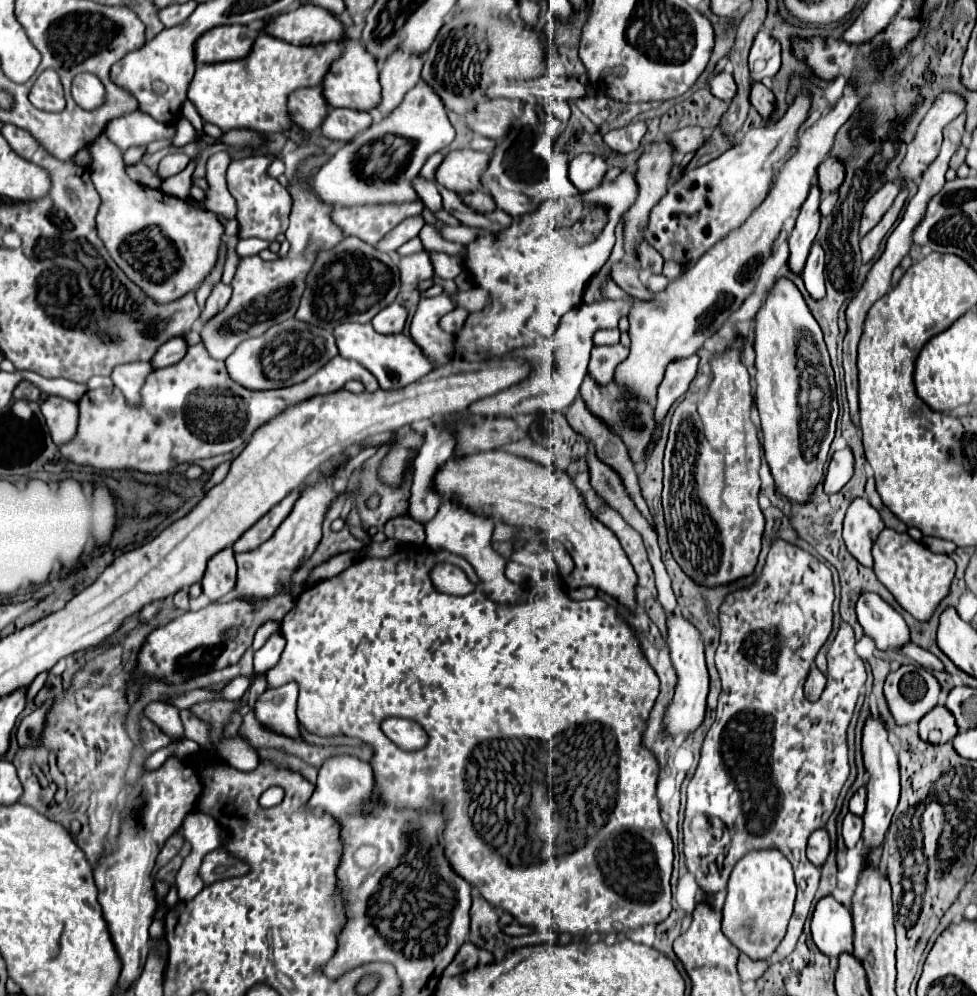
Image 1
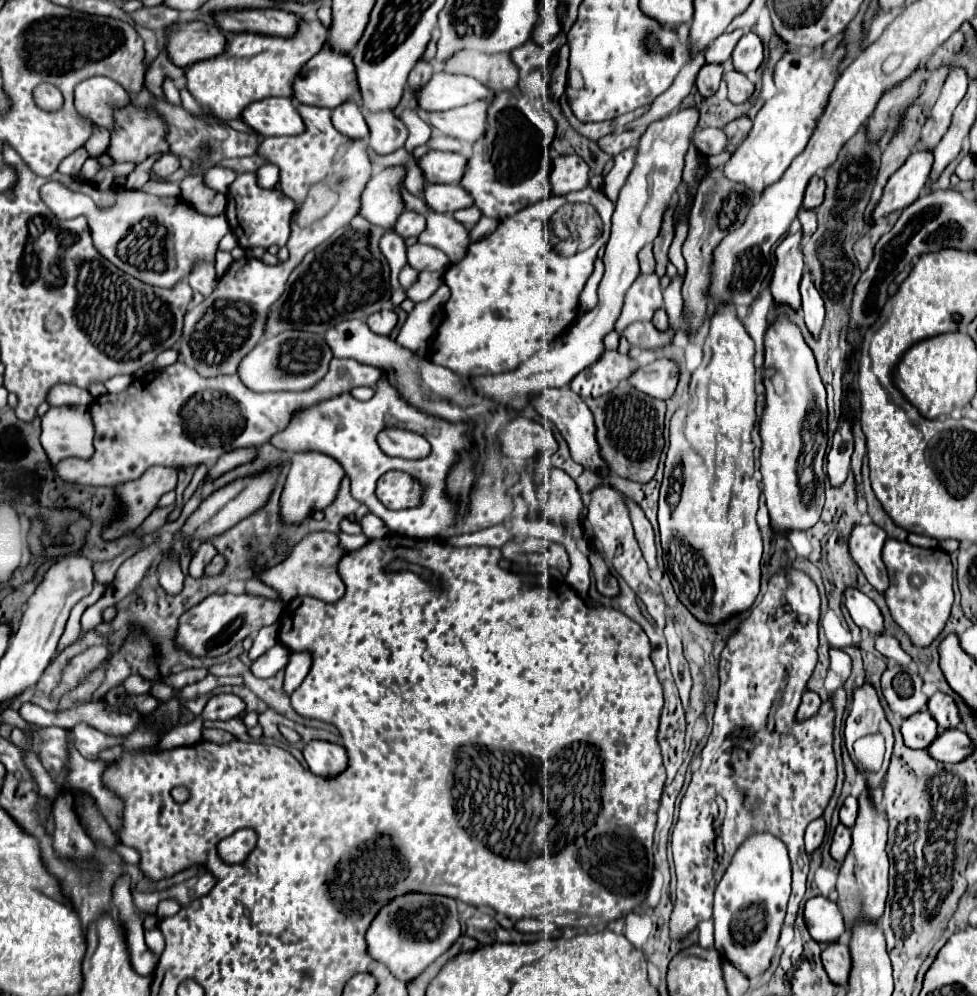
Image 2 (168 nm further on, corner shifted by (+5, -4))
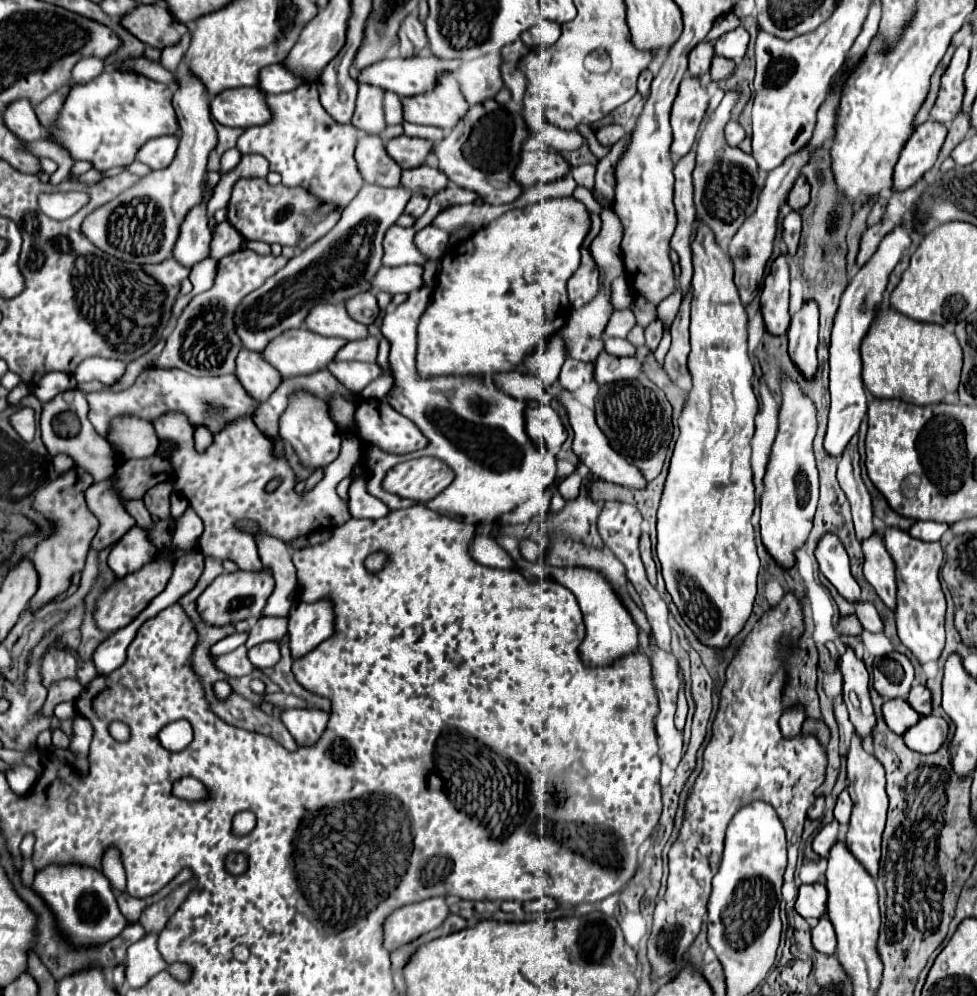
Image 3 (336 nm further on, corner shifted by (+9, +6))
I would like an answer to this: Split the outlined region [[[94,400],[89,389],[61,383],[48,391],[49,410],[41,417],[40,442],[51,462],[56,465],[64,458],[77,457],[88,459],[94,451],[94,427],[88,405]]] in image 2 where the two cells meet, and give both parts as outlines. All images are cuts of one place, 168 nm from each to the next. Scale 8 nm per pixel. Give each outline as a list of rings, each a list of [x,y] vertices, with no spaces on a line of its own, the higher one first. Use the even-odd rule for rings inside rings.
[[[61,383],[53,386],[48,391],[47,401],[50,407],[58,406],[88,406],[94,400],[89,389],[81,389],[77,386]]]
[[[49,407],[41,417],[40,440],[53,465],[64,458],[90,458],[94,451],[94,427],[88,407]]]

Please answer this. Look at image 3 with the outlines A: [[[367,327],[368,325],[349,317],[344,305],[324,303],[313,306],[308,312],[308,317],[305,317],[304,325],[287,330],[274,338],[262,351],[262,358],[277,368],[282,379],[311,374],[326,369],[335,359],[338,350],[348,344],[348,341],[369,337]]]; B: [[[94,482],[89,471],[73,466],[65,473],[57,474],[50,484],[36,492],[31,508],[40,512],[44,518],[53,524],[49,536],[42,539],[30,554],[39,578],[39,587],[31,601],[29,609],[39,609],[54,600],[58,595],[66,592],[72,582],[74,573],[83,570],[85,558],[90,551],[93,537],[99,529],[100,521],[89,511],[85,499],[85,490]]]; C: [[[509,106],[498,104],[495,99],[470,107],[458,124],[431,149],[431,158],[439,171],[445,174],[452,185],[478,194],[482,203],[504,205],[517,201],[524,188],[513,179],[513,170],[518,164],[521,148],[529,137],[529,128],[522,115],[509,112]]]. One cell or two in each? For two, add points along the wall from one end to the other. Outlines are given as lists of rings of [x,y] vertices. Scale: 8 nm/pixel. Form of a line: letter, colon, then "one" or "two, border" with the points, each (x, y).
A: two, border (303, 327), (323, 336), (337, 336), (347, 341)
B: one
C: one

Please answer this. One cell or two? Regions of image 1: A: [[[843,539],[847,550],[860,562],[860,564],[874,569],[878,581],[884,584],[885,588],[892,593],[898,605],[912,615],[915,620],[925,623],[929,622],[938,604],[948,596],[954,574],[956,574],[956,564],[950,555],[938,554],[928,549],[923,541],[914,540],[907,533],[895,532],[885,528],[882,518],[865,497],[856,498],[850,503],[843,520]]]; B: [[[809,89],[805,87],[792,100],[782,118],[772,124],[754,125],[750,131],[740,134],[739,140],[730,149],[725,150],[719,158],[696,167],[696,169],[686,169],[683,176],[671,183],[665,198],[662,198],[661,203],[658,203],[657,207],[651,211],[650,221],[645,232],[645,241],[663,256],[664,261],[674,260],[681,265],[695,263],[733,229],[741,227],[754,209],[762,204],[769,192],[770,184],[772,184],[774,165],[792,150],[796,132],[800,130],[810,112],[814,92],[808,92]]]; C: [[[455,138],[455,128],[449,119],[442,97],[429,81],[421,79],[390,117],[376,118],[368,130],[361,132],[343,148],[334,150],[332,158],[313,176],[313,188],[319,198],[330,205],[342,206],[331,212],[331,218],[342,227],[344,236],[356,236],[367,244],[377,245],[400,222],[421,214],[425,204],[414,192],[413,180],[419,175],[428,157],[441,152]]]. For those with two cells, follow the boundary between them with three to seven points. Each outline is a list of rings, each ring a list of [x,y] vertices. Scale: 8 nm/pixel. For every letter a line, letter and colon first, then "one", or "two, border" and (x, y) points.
A: two, border (885, 528), (877, 536), (871, 547), (873, 568)
B: one
C: two, border (418, 200), (380, 203), (342, 206)

